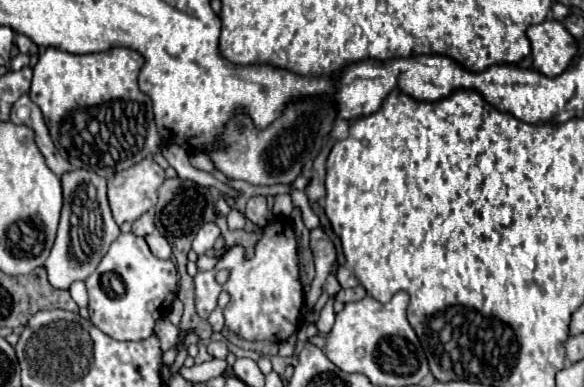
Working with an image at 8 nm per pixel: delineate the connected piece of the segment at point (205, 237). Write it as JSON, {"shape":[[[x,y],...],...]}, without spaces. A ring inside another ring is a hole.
{"shape":[[[210,221],[210,223],[206,223],[206,225],[200,227],[200,231],[198,231],[198,235],[196,235],[194,243],[192,243],[192,249],[198,255],[202,255],[202,253],[206,253],[206,251],[212,249],[212,245],[216,243],[218,237],[220,237],[220,229],[218,229],[218,225],[214,221]]]}

